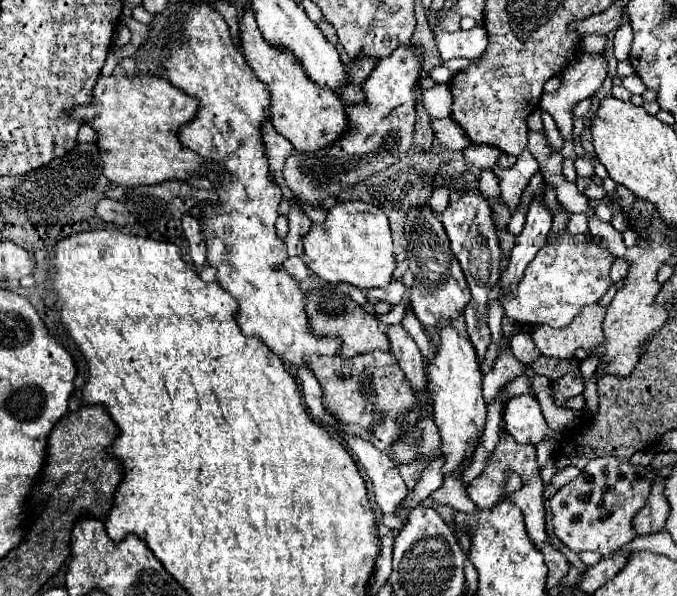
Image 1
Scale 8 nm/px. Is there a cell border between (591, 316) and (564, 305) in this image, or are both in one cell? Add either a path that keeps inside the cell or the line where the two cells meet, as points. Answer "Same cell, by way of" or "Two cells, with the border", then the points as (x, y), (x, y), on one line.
Two cells, with the border (531, 330), (539, 326), (550, 326), (557, 330), (563, 330), (564, 327), (573, 323), (573, 320), (583, 311), (584, 307), (599, 303)

